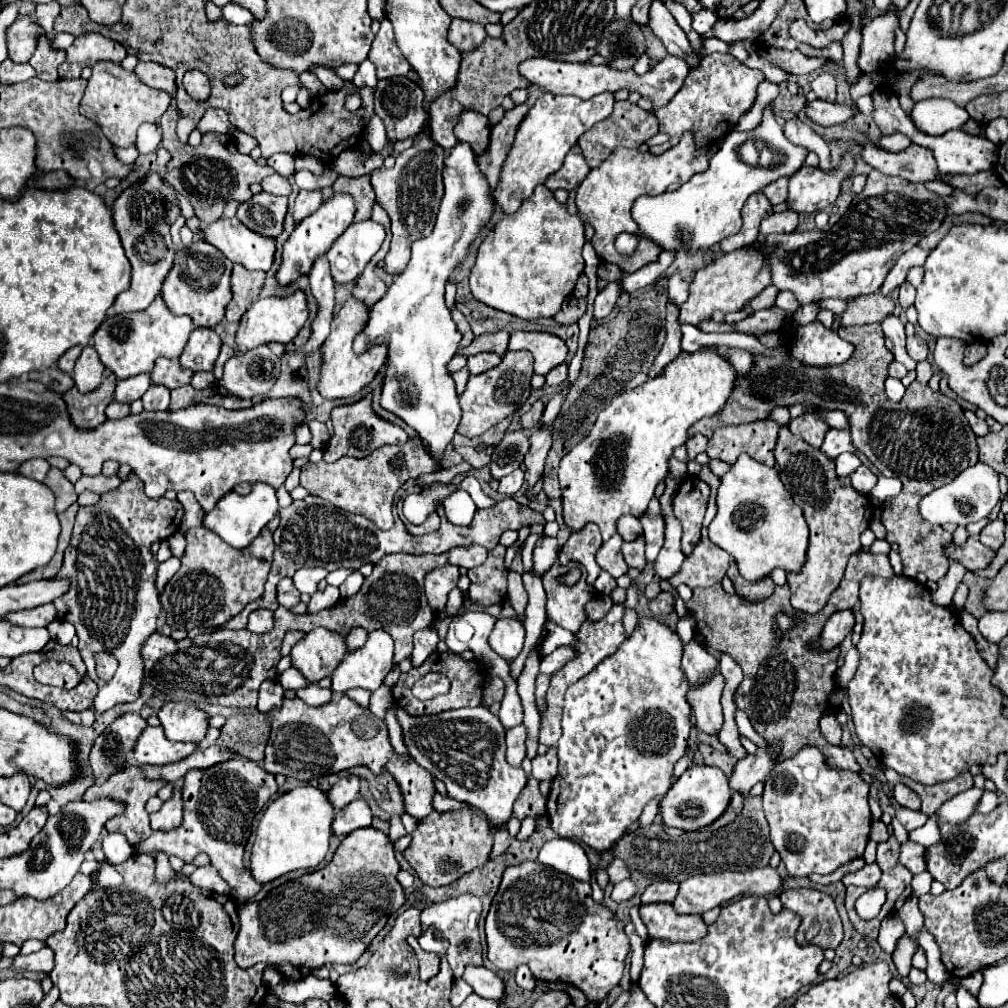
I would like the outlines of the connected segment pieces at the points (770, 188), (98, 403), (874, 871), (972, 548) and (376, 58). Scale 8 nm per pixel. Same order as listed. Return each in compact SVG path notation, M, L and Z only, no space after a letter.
M778 178L778 180L770 182L762 192L768 196L768 200L772 204L786 202L786 198L788 198L788 182L790 182L790 178Z
M110 372L106 376L106 380L92 392L80 394L78 388L70 388L64 394L64 400L68 404L68 412L72 416L72 420L76 422L76 426L80 428L96 428L98 424L102 424L106 420L106 406L112 400L116 388L116 376Z
M874 862L874 864L866 864L862 870L854 872L854 874L846 874L844 876L844 884L846 886L864 886L864 888L874 888L878 884L882 876L882 870L880 866Z
M968 538L962 548L954 548L952 544L948 544L944 548L944 554L948 556L948 560L962 562L968 570L982 570L992 562L992 558L996 556L996 550L982 546L978 538Z
M388 18L382 20L380 30L372 42L372 50L368 58L374 62L378 70L378 78L392 78L392 76L410 76L412 68L408 60L402 56L394 32L392 32L392 22Z

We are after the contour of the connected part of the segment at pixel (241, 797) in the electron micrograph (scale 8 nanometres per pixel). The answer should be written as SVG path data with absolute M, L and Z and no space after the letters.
M232 758L228 762L216 764L212 768L206 770L190 770L184 778L182 778L182 798L184 798L184 820L178 828L168 830L168 832L152 832L148 838L144 838L136 850L144 852L144 854L152 854L152 852L166 852L166 854L174 854L178 858L182 858L184 862L192 862L196 854L206 852L212 858L212 866L220 872L220 876L230 884L230 888L236 890L236 902L248 902L258 890L260 884L252 878L250 870L244 866L244 850L246 850L246 842L250 836L250 822L254 820L256 806L264 806L272 794L276 794L278 784L274 780L274 774L266 772L264 768L260 768L254 760L246 760L246 758Z

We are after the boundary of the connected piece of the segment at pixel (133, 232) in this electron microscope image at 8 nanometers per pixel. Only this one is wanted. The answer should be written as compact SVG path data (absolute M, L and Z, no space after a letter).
M148 172L144 180L134 182L116 198L112 212L116 230L122 238L122 246L132 264L132 284L128 290L118 294L114 308L118 314L144 310L160 294L164 278L174 266L176 250L170 236L170 224L174 224L180 216L178 192L158 172Z

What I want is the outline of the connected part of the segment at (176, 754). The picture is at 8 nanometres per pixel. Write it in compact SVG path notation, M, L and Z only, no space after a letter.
M161 725L147 726L136 742L134 758L140 764L164 766L188 758L194 750L198 750L196 742L172 742L164 736Z

